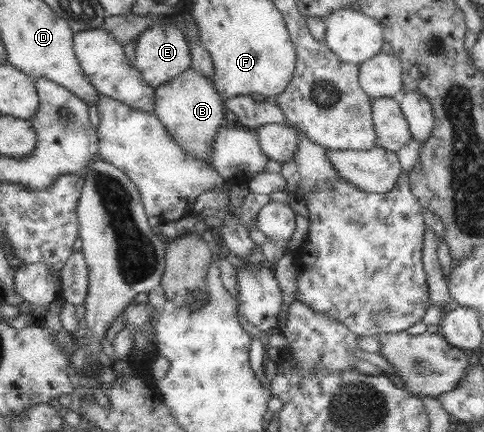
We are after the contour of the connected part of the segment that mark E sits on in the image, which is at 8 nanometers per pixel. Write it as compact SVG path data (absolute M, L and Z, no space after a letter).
M153 24L138 39L138 56L134 63L152 86L158 88L181 73L193 68L194 57L190 41L175 24Z

